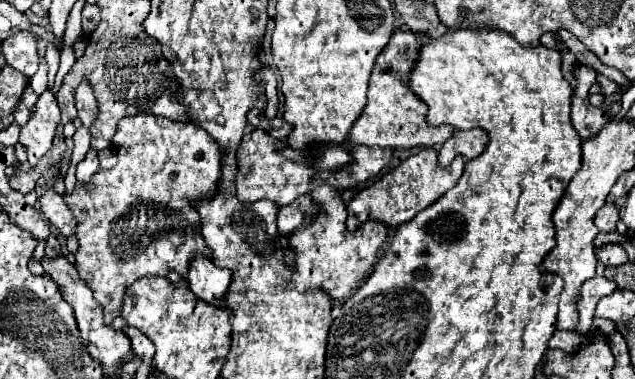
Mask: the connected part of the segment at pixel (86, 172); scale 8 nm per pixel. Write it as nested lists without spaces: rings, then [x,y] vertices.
[[[89,148],[85,158],[77,164],[77,180],[79,184],[85,184],[91,180],[91,176],[99,170],[99,160],[97,160],[97,150]]]

